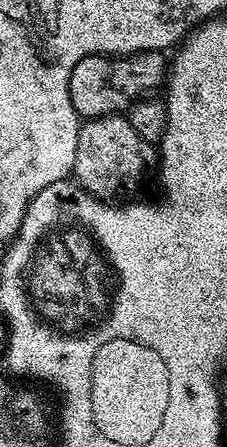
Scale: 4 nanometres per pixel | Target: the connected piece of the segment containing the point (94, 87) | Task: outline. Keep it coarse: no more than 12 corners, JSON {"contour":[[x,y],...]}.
{"contour":[[161,51],[77,61],[80,120],[126,112],[164,86]]}

